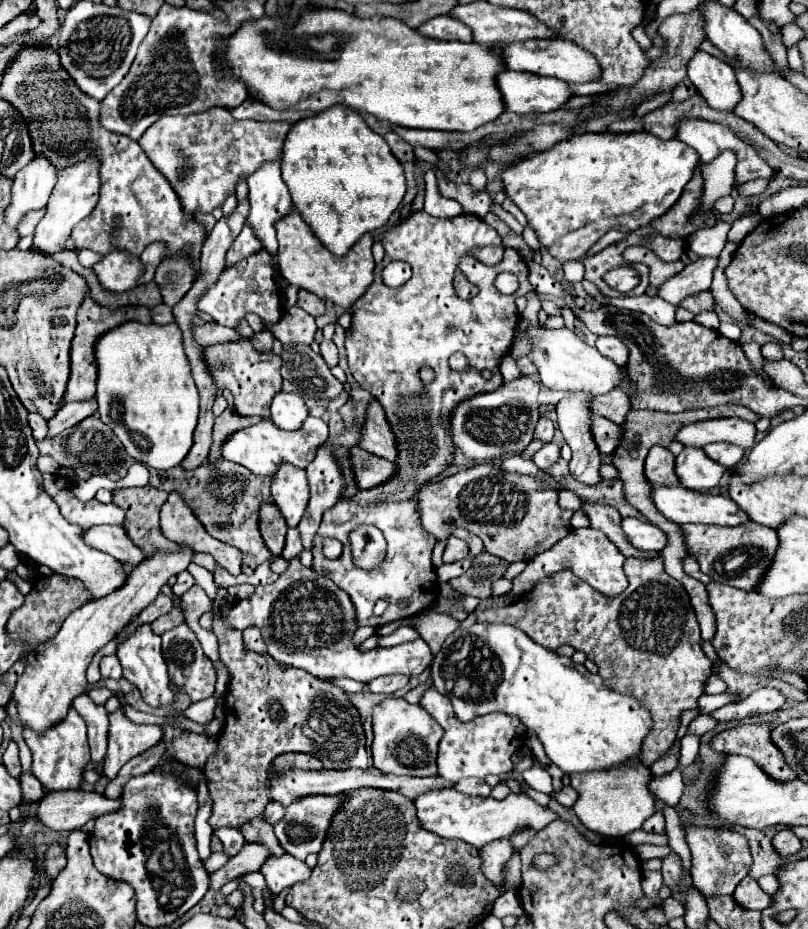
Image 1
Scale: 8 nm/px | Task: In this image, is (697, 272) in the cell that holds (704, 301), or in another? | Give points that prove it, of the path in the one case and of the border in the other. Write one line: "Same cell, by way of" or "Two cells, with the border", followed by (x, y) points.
Two cells, with the border (679, 307), (679, 304), (685, 298), (688, 298), (693, 294), (698, 294), (702, 291), (710, 290)

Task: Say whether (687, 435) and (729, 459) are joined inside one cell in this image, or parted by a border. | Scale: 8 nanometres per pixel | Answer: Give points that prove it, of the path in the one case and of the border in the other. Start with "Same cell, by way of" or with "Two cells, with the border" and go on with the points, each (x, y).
Two cells, with the border (703, 449), (707, 444), (712, 444), (715, 442), (728, 442), (729, 444), (734, 444), (735, 446), (740, 446), (741, 448), (745, 449)

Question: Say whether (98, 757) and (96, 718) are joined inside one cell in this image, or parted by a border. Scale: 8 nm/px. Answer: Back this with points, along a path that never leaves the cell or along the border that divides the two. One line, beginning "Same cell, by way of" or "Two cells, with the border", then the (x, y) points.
Same cell, by way of (100, 729)

